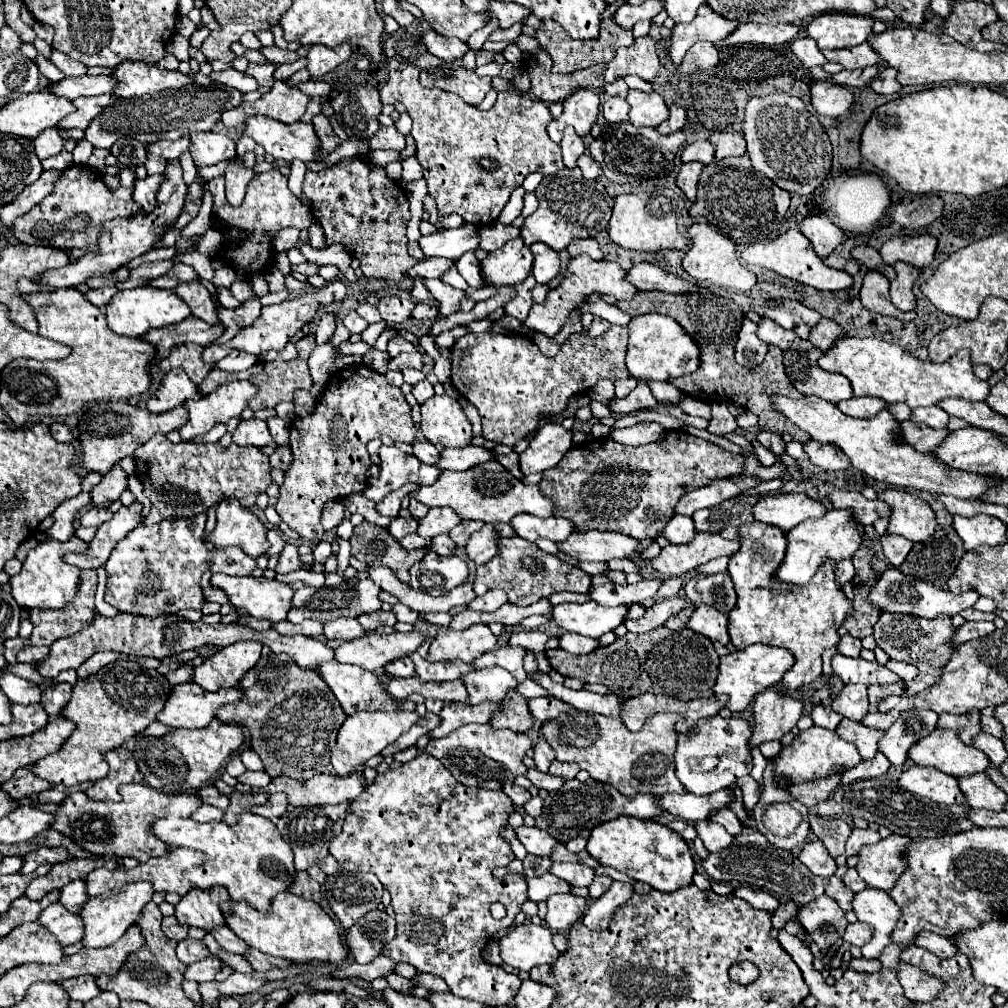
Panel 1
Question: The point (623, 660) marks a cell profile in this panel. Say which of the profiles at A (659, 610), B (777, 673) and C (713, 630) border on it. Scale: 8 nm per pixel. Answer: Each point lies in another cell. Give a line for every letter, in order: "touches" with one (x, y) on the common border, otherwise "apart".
A: touches (647, 631)
B: touches (716, 676)
C: touches (699, 633)

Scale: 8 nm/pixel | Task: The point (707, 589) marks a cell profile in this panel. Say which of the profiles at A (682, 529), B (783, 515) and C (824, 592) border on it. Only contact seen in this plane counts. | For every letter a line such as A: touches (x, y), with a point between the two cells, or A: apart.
A: apart
B: apart
C: touches (734, 591)

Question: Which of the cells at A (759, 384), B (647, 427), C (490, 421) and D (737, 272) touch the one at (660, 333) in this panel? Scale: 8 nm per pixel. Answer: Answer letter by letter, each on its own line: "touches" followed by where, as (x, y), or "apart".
A: touches (686, 331)
B: apart
C: touches (626, 352)
D: apart

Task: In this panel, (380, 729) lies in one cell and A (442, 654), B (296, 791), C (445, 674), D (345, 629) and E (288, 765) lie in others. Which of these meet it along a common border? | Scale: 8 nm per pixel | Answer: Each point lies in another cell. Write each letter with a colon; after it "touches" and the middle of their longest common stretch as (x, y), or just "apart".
A: apart
B: touches (345, 775)
C: apart
D: apart
E: touches (335, 743)

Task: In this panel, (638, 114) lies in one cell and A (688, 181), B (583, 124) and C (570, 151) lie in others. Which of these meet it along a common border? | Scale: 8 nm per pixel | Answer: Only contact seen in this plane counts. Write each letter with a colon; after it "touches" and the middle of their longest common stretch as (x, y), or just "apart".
A: apart
B: apart
C: apart

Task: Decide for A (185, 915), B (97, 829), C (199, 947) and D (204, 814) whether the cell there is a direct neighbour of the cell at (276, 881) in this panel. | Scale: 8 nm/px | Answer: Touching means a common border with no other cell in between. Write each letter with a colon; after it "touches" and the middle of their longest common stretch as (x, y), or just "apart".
A: touches (213, 887)
B: touches (162, 818)
C: apart
D: touches (205, 822)

